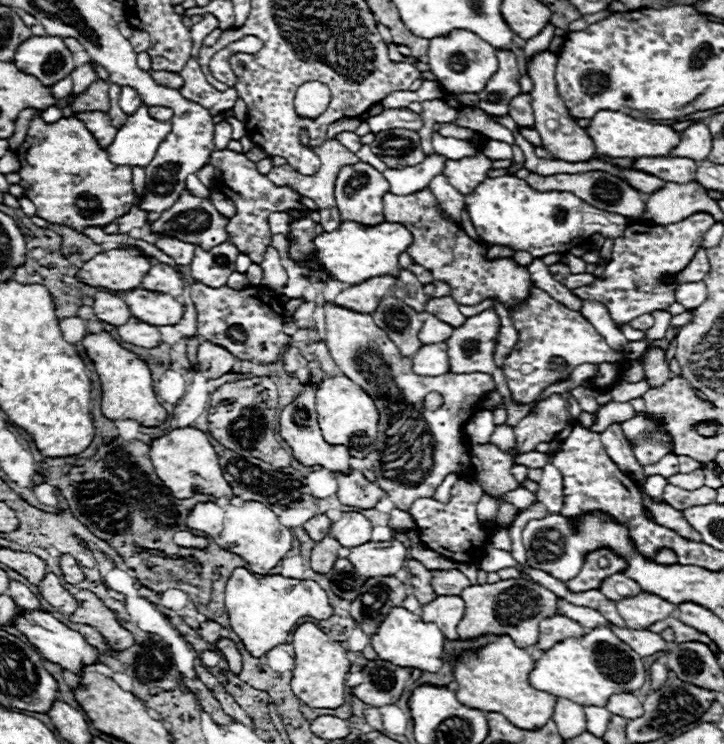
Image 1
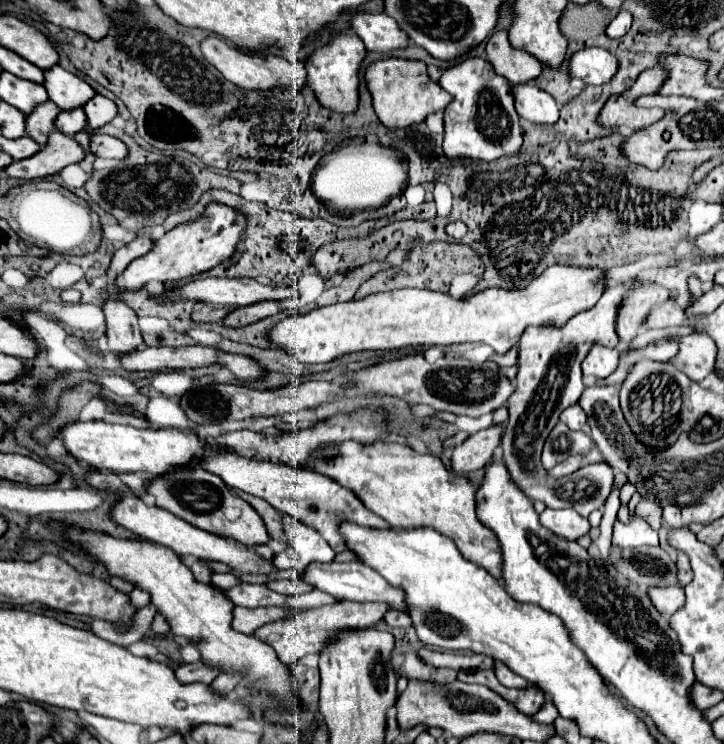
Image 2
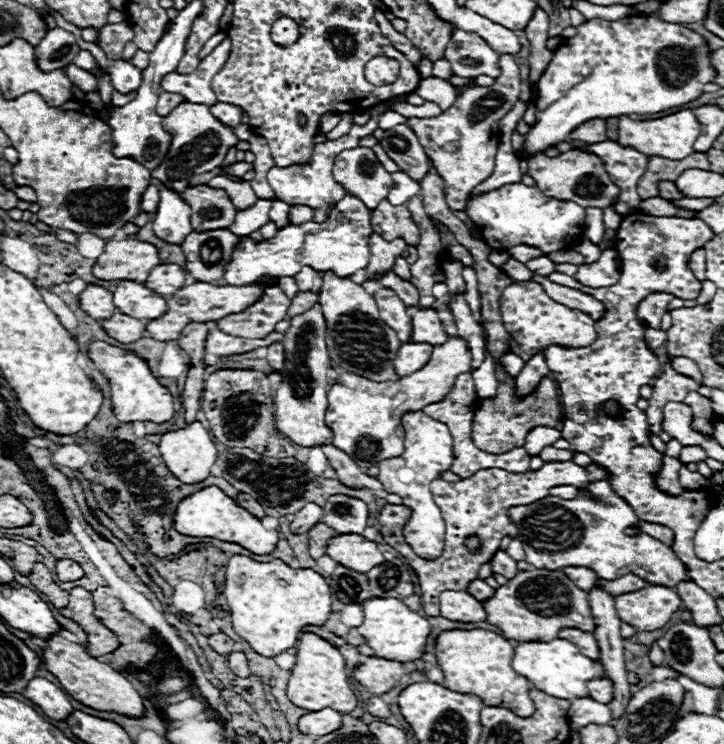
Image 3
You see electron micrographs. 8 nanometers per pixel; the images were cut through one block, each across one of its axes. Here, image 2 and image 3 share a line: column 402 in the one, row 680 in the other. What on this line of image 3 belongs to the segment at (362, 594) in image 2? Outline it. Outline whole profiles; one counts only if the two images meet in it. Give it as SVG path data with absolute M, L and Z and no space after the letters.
M608 678L590 680L590 682L588 682L588 690L590 690L592 700L600 700L600 702L604 702L604 704L610 704L610 702L612 702L614 684L612 684L612 680L608 680Z

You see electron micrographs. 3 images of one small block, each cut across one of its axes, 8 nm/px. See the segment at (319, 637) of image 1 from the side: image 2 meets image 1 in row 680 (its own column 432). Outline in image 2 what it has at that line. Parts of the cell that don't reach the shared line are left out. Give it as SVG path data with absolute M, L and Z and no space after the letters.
M550 266L544 274L540 274L532 284L518 290L502 290L502 288L488 288L478 294L466 298L452 298L450 294L440 294L432 290L418 290L418 288L400 288L388 290L380 294L372 294L364 300L350 300L342 304L330 304L322 308L314 308L308 314L288 316L286 320L278 322L268 330L268 340L278 348L290 352L302 364L326 364L346 354L362 352L362 350L398 350L406 346L448 346L460 342L482 342L492 346L498 354L508 352L514 344L518 344L522 332L528 326L542 326L554 324L562 326L574 314L584 308L590 308L600 300L600 288L604 280L600 280L600 268L576 268L576 266Z

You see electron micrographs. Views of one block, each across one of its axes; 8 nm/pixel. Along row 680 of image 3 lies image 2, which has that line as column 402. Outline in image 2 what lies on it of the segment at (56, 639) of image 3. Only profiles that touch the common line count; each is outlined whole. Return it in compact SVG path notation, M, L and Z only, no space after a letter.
M400 58L378 60L368 66L366 80L368 80L368 88L372 92L374 110L380 118L380 122L388 130L420 124L430 114L444 112L444 108L452 102L452 96L448 92L444 92L440 88L440 84L436 84L428 78L424 62L412 62L412 60L400 60Z

